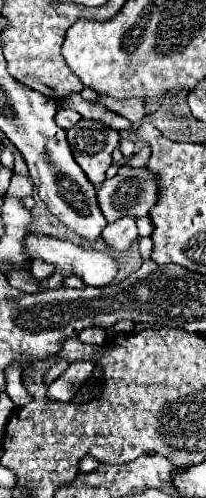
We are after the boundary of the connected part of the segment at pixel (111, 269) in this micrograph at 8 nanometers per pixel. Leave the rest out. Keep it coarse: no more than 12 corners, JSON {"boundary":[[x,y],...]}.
{"boundary":[[27,236],[31,260],[45,260],[87,286],[109,286],[111,252],[57,238]]}

